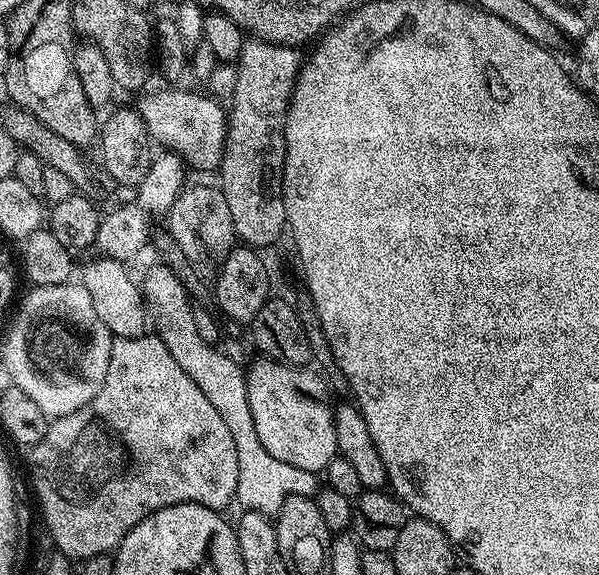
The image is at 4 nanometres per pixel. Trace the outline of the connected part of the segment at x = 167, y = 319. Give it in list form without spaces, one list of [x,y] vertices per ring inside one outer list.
[[[161,265],[148,269],[147,276],[141,279],[141,290],[146,310],[153,320],[153,327],[156,327],[154,330],[159,339],[165,341],[165,349],[169,349],[169,353],[173,353],[173,361],[177,361],[177,365],[181,365],[181,369],[193,377],[197,389],[209,397],[213,409],[221,413],[229,433],[233,433],[233,445],[237,445],[237,503],[240,503],[240,508],[274,517],[291,497],[314,496],[321,487],[321,479],[316,472],[285,465],[285,461],[277,461],[277,457],[273,457],[273,453],[261,445],[261,437],[257,437],[257,425],[253,425],[253,412],[249,409],[244,368],[239,368],[238,361],[230,359],[225,352],[218,351],[218,346],[206,344],[201,339],[194,320],[194,306],[185,285],[167,265]]]

